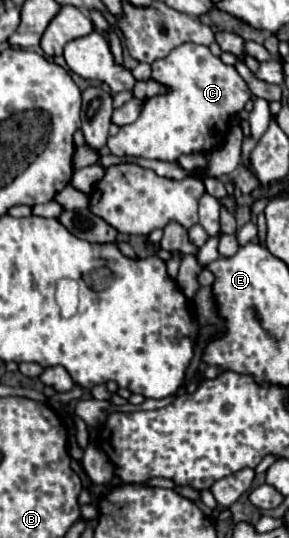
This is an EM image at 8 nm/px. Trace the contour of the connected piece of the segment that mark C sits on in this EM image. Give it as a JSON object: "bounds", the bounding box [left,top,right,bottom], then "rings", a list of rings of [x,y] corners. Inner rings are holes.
{"bounds":[107,42,251,162],"rings":[[[185,42],[169,56],[153,62],[151,68],[151,78],[165,84],[169,92],[145,100],[137,122],[123,126],[119,134],[107,140],[111,154],[175,162],[181,154],[205,154],[221,146],[221,140],[229,130],[231,116],[239,114],[251,98],[249,86],[235,66],[223,64],[207,46]]]}

